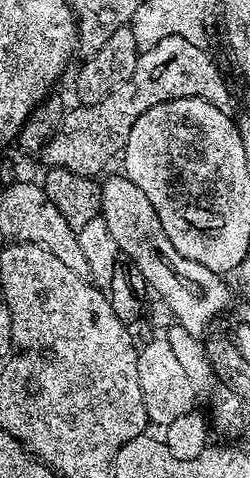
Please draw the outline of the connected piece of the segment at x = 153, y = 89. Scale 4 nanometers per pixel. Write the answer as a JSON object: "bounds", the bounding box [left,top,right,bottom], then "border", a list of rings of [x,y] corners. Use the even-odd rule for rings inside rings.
{"bounds":[44,35,234,177],"border":[[[167,35],[153,46],[140,51],[133,74],[113,88],[95,104],[76,105],[62,115],[61,125],[44,145],[44,165],[63,168],[82,176],[96,177],[105,164],[122,149],[126,131],[145,110],[182,97],[201,97],[222,113],[234,113],[229,88],[214,60],[202,45],[189,42],[180,35]]]}

